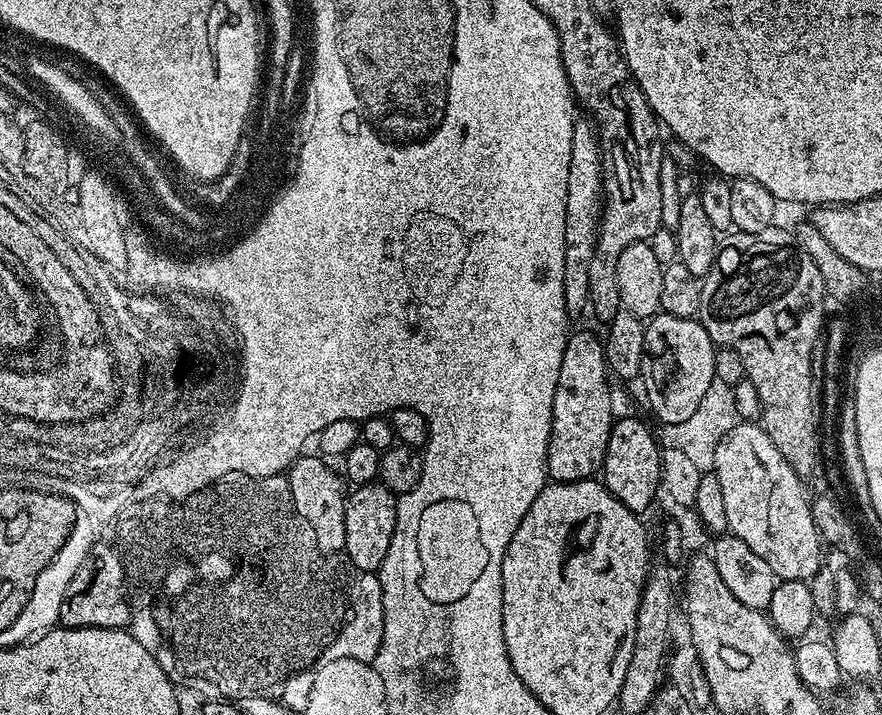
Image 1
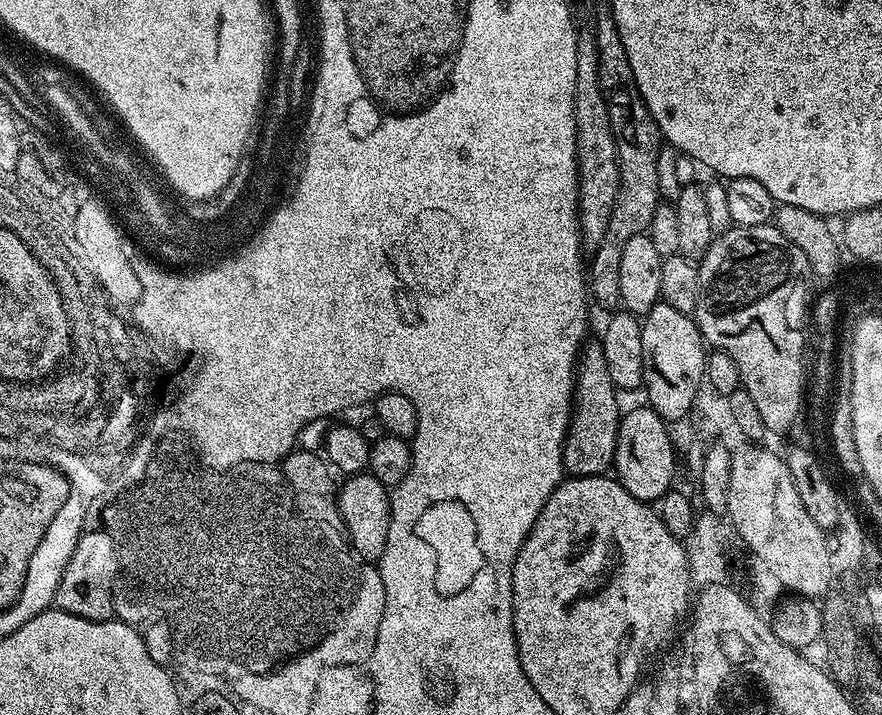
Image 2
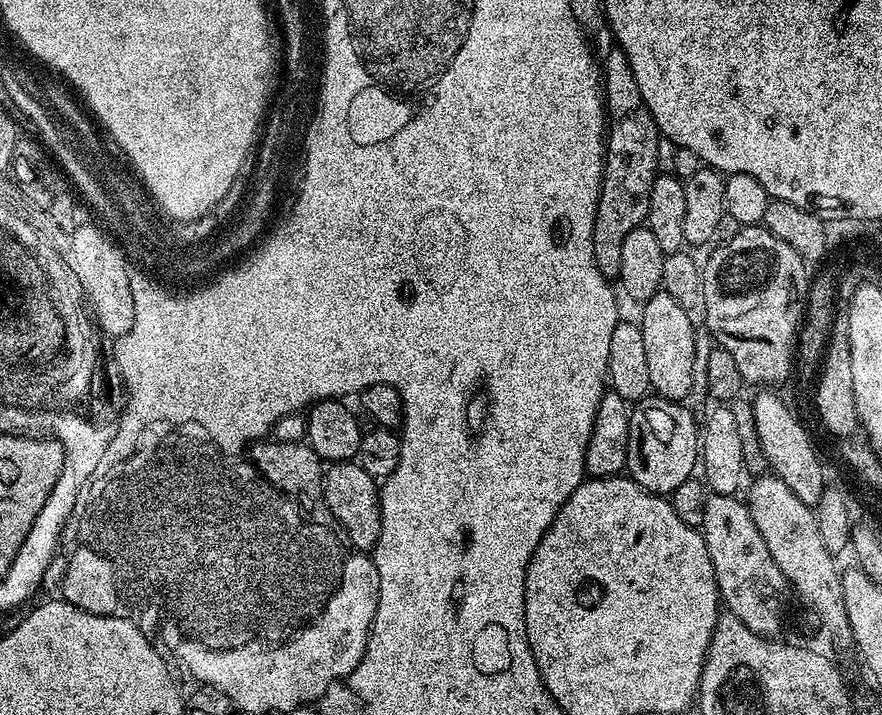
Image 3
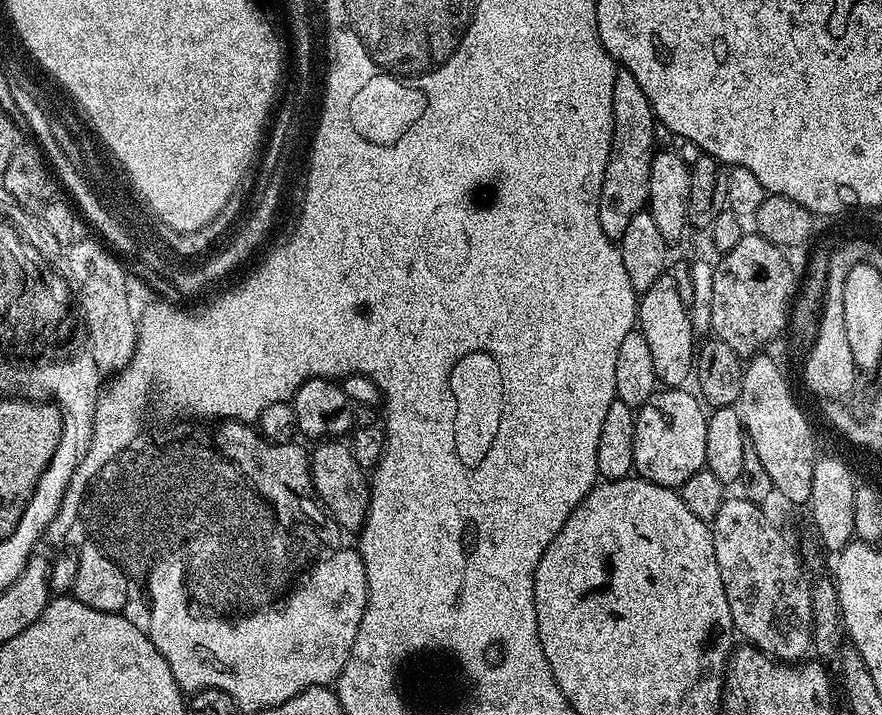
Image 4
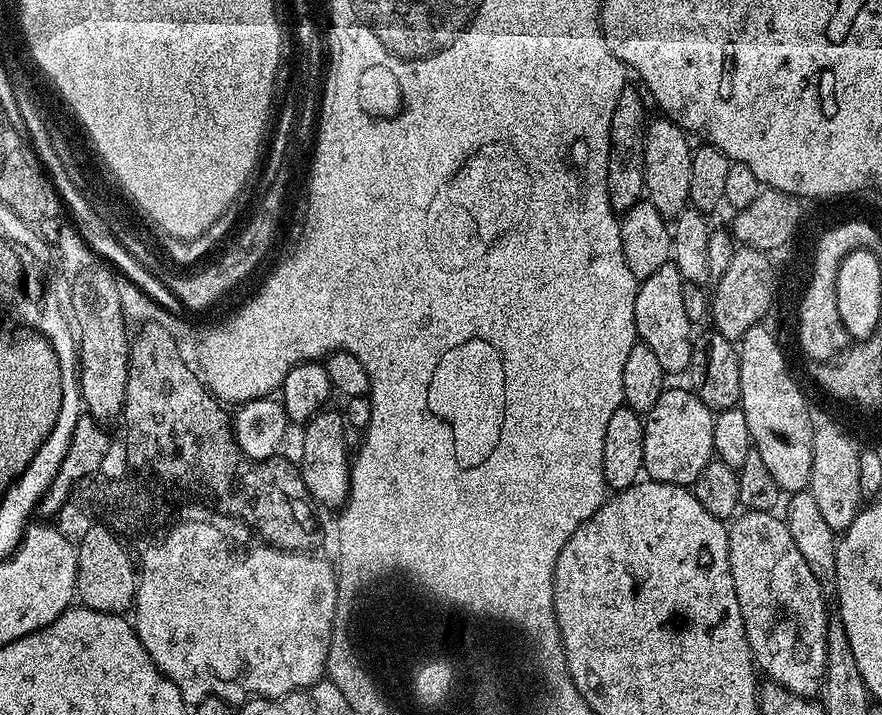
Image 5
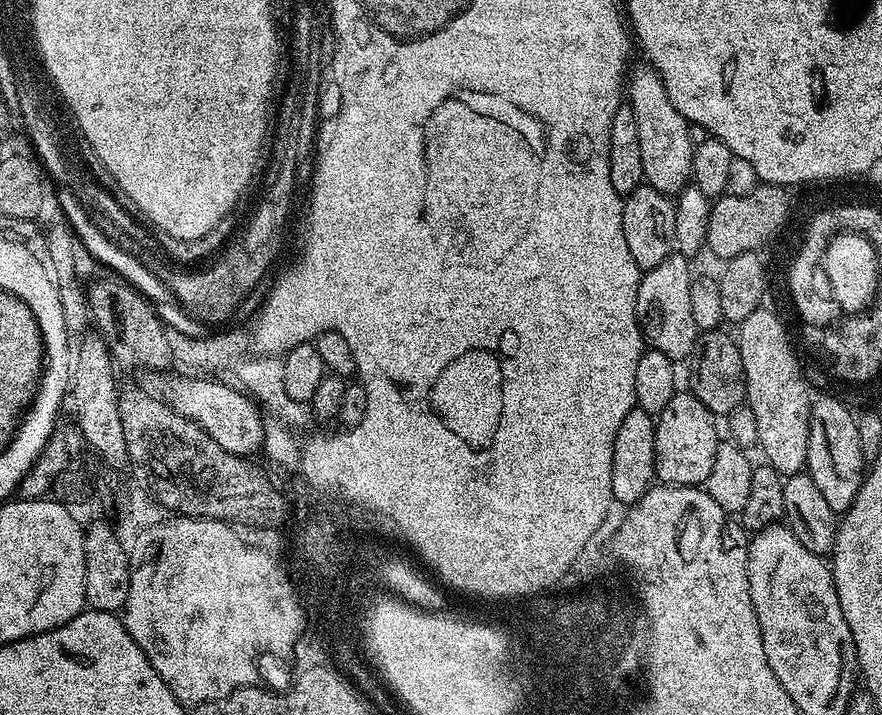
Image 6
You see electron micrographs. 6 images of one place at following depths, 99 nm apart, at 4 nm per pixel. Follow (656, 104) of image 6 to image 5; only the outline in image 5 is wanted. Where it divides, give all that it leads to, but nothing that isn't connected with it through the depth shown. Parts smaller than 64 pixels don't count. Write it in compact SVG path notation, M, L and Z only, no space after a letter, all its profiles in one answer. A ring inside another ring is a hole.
M649 119L644 129L644 191L646 199L652 203L654 210L658 210L658 214L662 214L665 218L675 218L690 204L690 162L694 148L693 145L688 145L690 136L683 128L679 128L670 119L659 119Z

